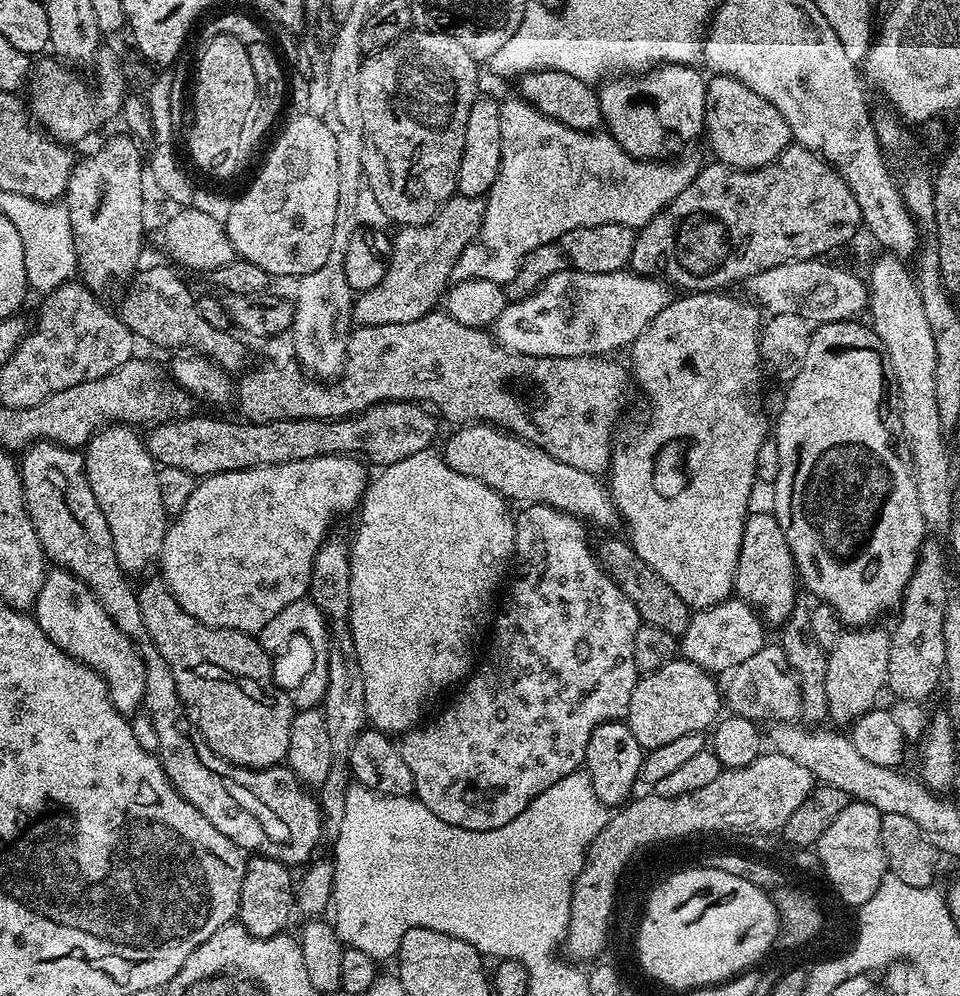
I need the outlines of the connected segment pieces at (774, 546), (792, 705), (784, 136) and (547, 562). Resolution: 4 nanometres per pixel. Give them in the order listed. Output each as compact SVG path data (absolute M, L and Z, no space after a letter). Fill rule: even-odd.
M753 511L744 522L742 546L736 567L735 595L751 604L760 613L760 619L765 625L783 626L796 609L798 603L796 588L798 589L796 563L790 554L786 534L782 534L782 526L778 526L776 517L771 511Z
M765 643L758 654L750 654L746 662L727 673L725 680L728 681L723 681L722 684L722 700L731 715L757 722L780 722L795 717L799 711L800 685L792 667L786 662L786 654L779 643Z
M713 75L707 81L706 140L712 143L712 152L717 161L729 168L751 170L764 168L778 159L793 143L790 126L786 126L786 118L762 98L762 94L754 94L750 86L738 82L732 76ZM713 79L713 80L712 80Z
M529 504L523 510L517 511L514 519L516 521L514 553L516 581L509 586L504 605L501 608L499 605L495 609L494 619L490 624L492 641L488 644L488 653L485 654L484 661L482 656L475 671L463 681L456 701L433 724L425 723L423 726L417 726L403 733L401 740L404 741L399 741L398 744L406 766L410 766L410 774L414 774L415 799L421 800L426 810L430 810L442 822L471 832L489 832L506 826L511 820L518 818L518 814L522 814L522 810L526 810L526 806L530 806L530 802L534 802L538 794L550 790L554 782L566 778L571 772L581 771L586 746L590 742L590 734L594 734L594 730L600 724L620 722L627 717L630 710L630 694L638 679L634 666L634 634L638 634L642 623L640 615L634 602L630 602L630 598L622 594L619 586L601 568L593 549L592 552L588 549L588 544L584 541L585 525L577 517L570 516L567 512L560 512L548 504Z

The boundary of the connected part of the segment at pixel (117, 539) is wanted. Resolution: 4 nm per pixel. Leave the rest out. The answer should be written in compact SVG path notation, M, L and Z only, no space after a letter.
M126 424L107 425L88 441L82 452L84 473L88 476L90 490L94 490L94 498L98 498L98 506L102 506L102 514L106 514L110 538L114 538L114 554L125 574L140 572L159 557L170 523L170 513L163 506L159 490L158 465L148 452L147 443L136 432L139 431L135 427Z

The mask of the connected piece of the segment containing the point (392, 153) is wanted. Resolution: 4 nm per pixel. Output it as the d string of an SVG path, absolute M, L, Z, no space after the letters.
M410 30L382 50L365 55L360 61L358 102L362 106L364 145L362 166L366 186L378 198L378 206L396 226L413 228L428 224L440 215L444 204L457 195L458 166L466 146L466 124L470 106L481 95L478 61L447 32Z

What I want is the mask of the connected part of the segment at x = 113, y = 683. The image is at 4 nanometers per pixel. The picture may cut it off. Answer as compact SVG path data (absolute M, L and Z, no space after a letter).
M53 567L44 577L44 585L36 599L34 619L66 655L93 668L103 678L108 696L119 712L132 714L143 705L146 674L136 645L108 617L96 595L77 576Z

